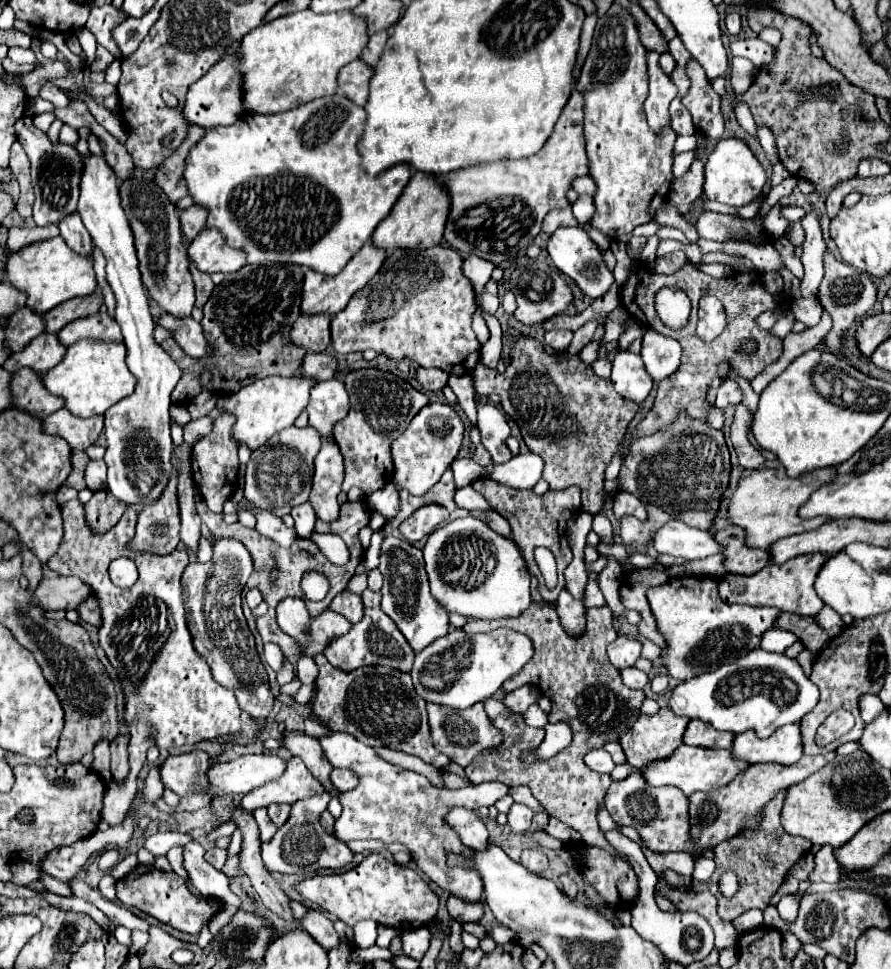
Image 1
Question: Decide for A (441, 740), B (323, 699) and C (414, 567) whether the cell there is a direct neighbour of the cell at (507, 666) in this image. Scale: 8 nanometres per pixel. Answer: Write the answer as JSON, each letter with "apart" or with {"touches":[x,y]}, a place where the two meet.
{"A":{"touches":[454,708]},"B":{"touches":[415,689]},"C":{"touches":[433,640]}}

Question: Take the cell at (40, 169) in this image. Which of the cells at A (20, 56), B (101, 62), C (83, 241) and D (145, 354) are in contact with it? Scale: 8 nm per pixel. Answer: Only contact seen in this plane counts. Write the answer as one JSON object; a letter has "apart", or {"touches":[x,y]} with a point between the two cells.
{"A":"apart","B":"apart","C":{"touches":[64,215]},"D":{"touches":[79,193]}}

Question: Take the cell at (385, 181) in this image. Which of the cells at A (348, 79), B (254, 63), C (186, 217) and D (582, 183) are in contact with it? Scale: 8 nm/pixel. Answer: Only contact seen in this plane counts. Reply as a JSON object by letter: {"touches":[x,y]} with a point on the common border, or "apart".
{"A":{"touches":[351,99]},"B":{"touches":[294,106]},"C":{"touches":[205,208]},"D":"apart"}

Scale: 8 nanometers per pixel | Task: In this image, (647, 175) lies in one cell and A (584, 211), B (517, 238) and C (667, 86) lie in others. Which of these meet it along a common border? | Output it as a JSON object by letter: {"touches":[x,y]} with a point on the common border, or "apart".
{"A":{"touches":[594,210]},"B":{"touches":[583,127]},"C":{"touches":[646,98]}}

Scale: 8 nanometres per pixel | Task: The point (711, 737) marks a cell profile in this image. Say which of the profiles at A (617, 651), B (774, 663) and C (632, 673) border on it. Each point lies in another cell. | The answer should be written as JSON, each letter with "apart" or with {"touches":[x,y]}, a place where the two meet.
{"A":"apart","B":{"touches":[713,725]},"C":"apart"}

